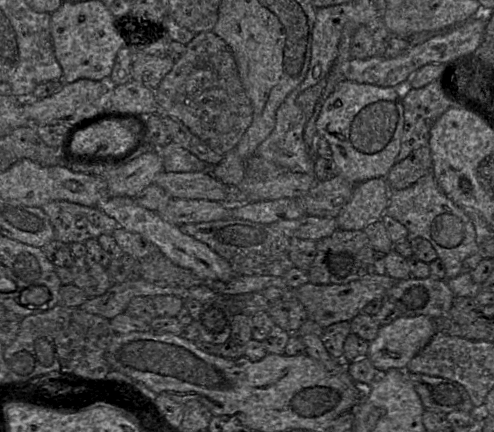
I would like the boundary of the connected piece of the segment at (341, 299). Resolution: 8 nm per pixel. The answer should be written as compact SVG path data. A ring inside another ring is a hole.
M370 274L346 284L322 285L307 282L295 290L290 291L304 305L308 319L313 320L324 329L337 322L350 322L355 316L362 313L363 308L369 302L374 299L384 299L387 290L398 281L387 274Z

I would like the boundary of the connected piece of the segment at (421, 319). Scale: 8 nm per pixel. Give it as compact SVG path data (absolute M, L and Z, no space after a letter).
M401 315L390 324L379 327L377 336L369 342L367 357L377 373L385 373L389 369L406 370L408 362L428 344L435 333L436 328L432 318L425 315Z

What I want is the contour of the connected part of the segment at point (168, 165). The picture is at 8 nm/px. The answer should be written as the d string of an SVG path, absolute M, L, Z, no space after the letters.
M174 141L159 148L159 152L164 162L163 171L211 173L211 167Z

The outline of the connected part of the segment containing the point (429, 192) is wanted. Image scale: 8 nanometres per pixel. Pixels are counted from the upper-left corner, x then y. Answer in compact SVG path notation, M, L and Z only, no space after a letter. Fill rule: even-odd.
M432 170L405 189L390 189L390 199L385 214L404 225L410 236L424 238L433 246L444 265L446 280L461 274L464 271L463 261L478 253L473 222L464 209L456 205L442 191Z

